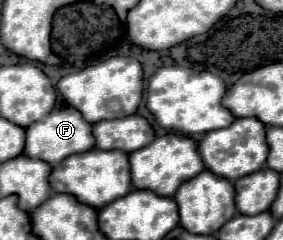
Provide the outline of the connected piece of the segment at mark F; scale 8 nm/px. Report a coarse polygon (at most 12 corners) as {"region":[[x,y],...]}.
{"region":[[53,110],[27,128],[25,152],[49,164],[95,146],[79,110]]}

